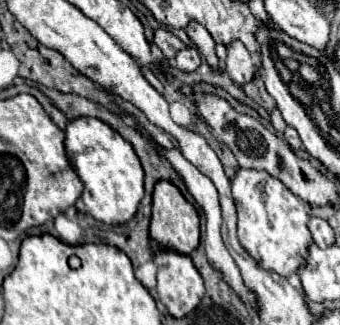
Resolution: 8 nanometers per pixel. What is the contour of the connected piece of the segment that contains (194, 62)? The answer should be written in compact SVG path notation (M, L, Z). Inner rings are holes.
M184 48L176 54L172 64L182 72L194 72L200 66L200 54L196 48Z

